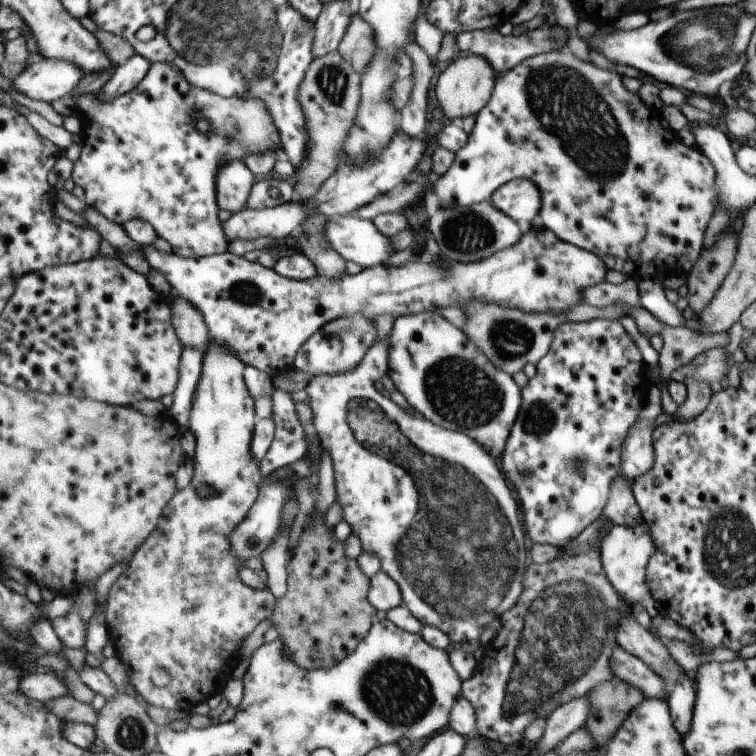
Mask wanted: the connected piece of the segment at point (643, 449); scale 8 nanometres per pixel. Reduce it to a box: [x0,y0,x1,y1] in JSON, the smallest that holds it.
[622,384,662,484]

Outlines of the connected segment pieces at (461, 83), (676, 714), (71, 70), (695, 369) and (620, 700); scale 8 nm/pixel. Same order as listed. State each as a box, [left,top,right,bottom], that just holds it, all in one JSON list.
[[434,55,497,123],[667,674,696,734],[12,58,84,104],[671,348,728,384],[586,679,645,752]]

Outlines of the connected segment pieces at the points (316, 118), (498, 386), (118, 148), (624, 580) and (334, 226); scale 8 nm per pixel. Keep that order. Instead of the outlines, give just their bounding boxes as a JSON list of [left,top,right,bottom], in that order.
[[296,51,362,202],[387,311,520,458],[73,62,283,258],[601,522,659,619],[326,214,395,268]]

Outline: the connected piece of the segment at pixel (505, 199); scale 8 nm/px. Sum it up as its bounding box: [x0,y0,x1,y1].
[489,178,543,233]

